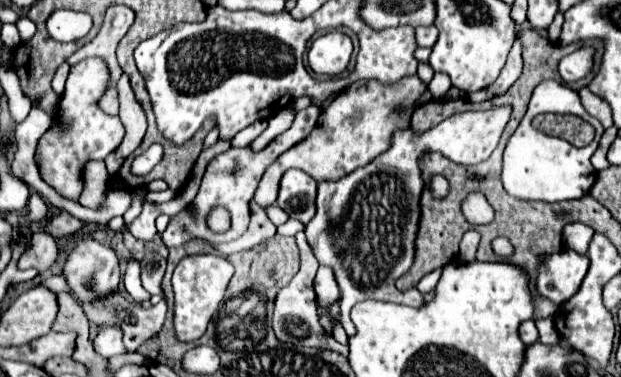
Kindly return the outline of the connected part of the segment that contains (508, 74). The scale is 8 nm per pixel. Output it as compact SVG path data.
M516 38L514 46L512 46L512 50L508 54L508 62L506 62L504 70L500 72L500 76L496 78L496 82L482 88L482 90L478 90L478 92L466 94L466 100L484 102L484 100L490 100L490 98L494 98L498 94L504 94L520 78L520 74L522 74L522 46L520 46L520 40Z

